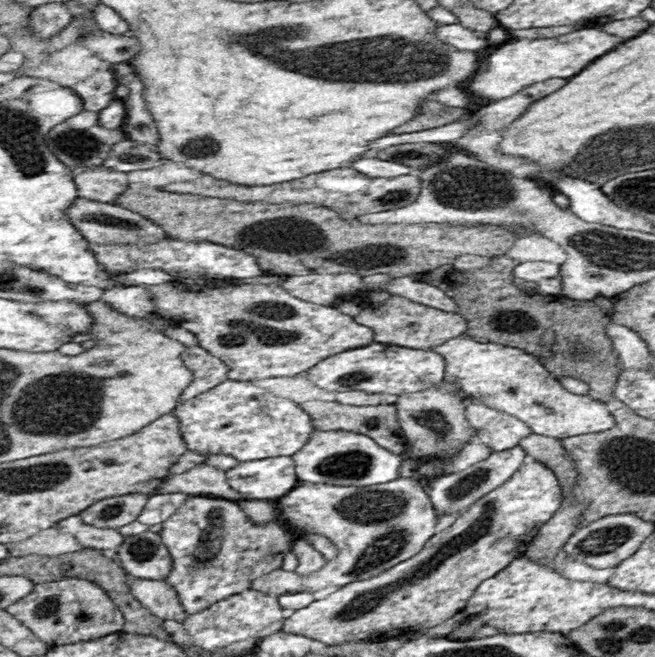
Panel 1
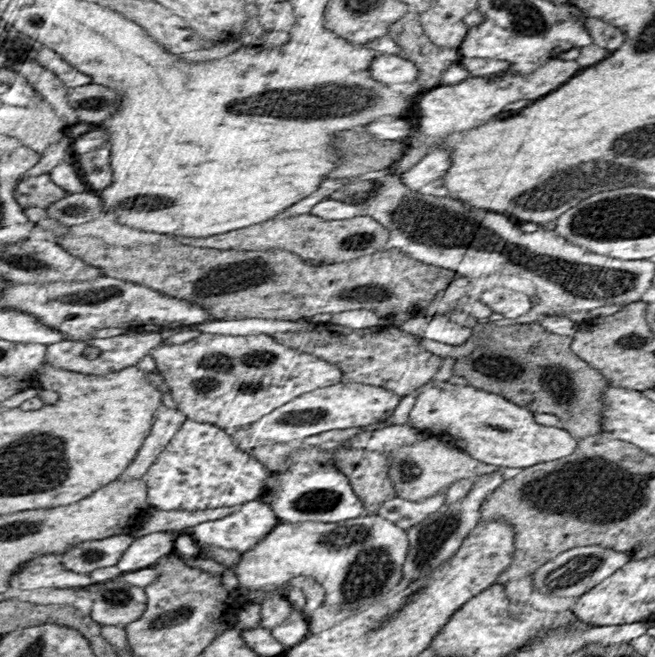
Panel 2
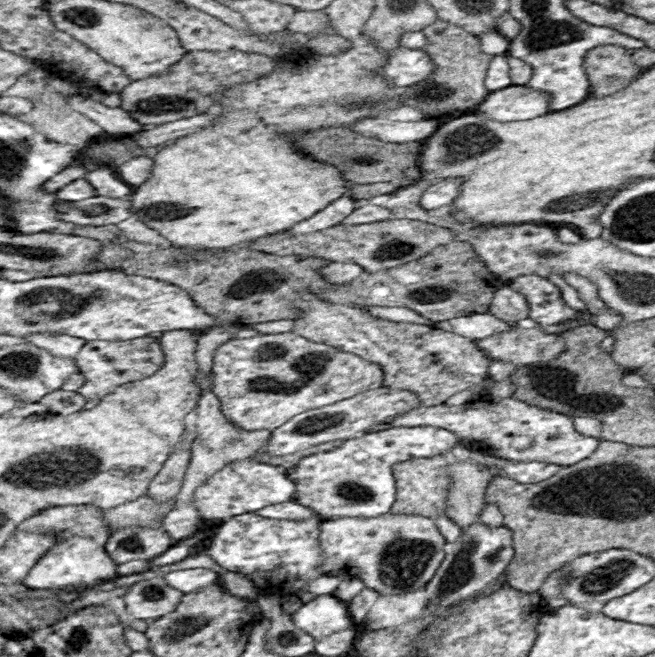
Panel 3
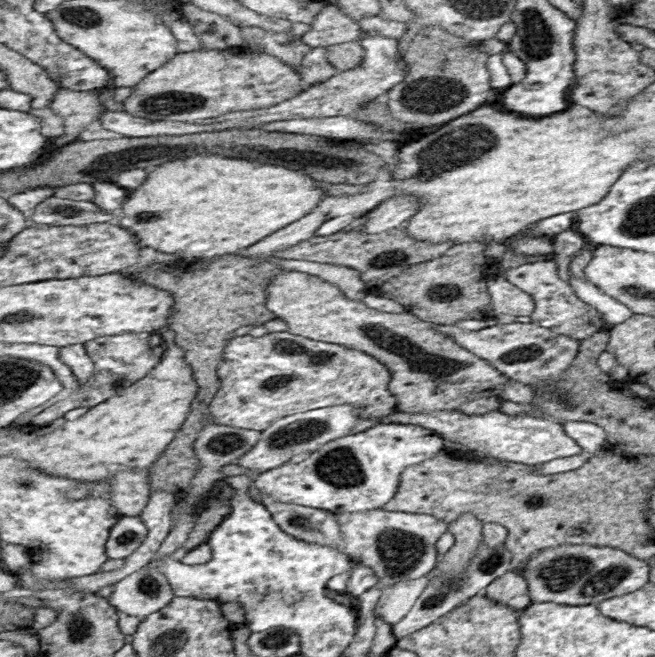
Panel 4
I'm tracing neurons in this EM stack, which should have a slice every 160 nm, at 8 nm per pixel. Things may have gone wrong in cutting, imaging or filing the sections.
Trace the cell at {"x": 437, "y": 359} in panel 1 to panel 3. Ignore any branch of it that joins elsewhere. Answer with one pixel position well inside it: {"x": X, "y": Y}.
{"x": 338, "y": 422}

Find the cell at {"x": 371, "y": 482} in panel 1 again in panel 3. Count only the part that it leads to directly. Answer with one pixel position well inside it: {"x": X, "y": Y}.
{"x": 359, "y": 479}

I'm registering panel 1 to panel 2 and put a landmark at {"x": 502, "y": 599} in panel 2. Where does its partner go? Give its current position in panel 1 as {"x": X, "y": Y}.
{"x": 522, "y": 568}

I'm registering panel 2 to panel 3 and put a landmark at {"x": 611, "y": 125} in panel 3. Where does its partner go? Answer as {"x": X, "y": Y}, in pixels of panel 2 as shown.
{"x": 569, "y": 123}

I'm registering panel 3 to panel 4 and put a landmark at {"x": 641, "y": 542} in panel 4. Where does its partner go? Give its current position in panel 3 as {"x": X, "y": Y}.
{"x": 641, "y": 542}

